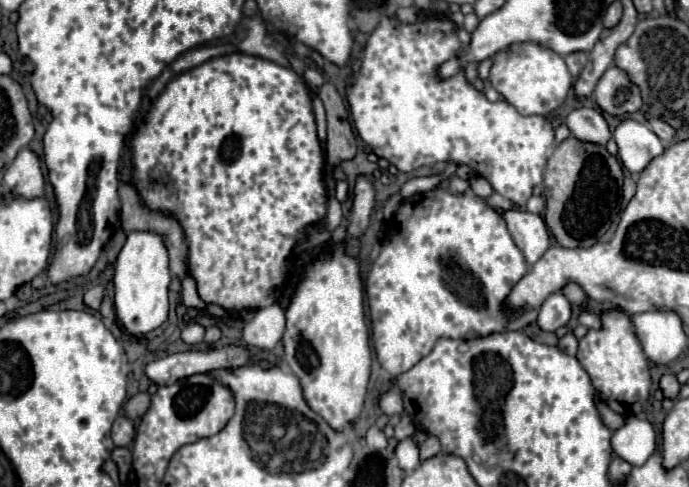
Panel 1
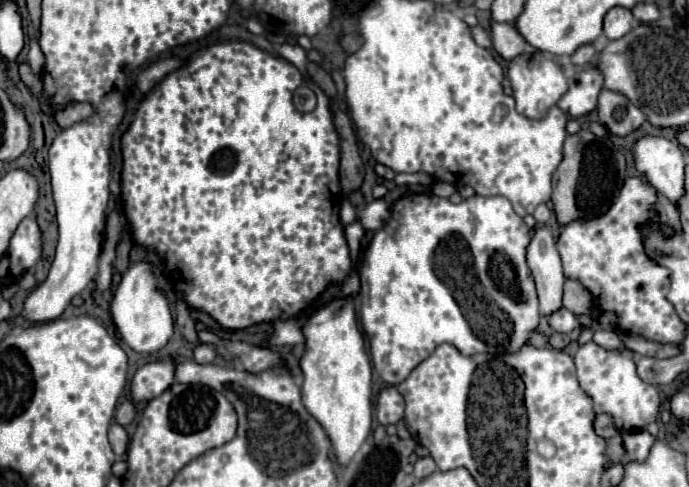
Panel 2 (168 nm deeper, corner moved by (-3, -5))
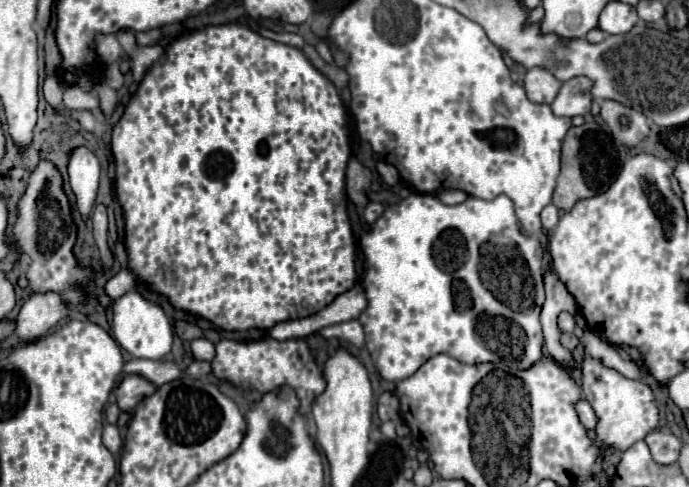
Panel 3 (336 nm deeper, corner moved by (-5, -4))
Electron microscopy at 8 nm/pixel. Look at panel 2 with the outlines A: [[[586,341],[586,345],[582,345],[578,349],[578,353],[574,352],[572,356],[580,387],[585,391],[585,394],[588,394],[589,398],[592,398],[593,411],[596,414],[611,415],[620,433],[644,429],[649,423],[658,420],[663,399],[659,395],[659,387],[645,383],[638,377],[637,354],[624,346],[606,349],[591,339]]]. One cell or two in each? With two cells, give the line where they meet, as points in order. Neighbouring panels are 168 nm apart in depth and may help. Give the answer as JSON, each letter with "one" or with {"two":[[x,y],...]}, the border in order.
{"A":"one"}

